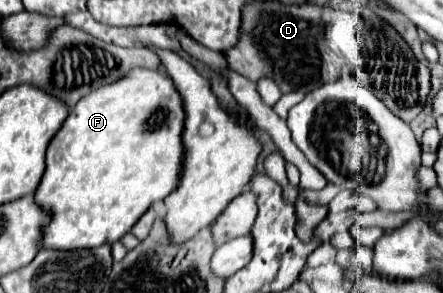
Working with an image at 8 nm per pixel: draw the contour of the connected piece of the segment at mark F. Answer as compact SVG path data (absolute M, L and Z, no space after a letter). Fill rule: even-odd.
M132 68L126 76L122 76L116 82L110 82L106 86L96 88L92 94L84 96L74 110L70 112L68 120L62 124L60 132L52 138L48 152L46 152L46 172L36 188L36 202L46 210L52 212L52 222L42 230L42 246L52 248L52 250L78 250L78 248L96 248L100 244L114 244L118 242L130 228L140 220L140 216L156 202L164 200L172 190L176 190L180 176L182 176L182 164L184 164L184 144L182 144L182 130L184 130L184 102L180 92L176 90L172 78L164 72L158 70L148 70L148 68Z

